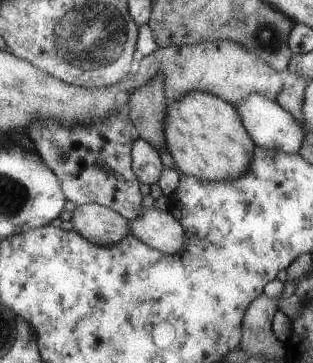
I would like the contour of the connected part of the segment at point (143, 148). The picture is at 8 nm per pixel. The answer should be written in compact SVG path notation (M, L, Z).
M136 136L134 147L131 149L131 159L139 183L150 186L157 183L164 166L158 150L152 147L152 143Z

